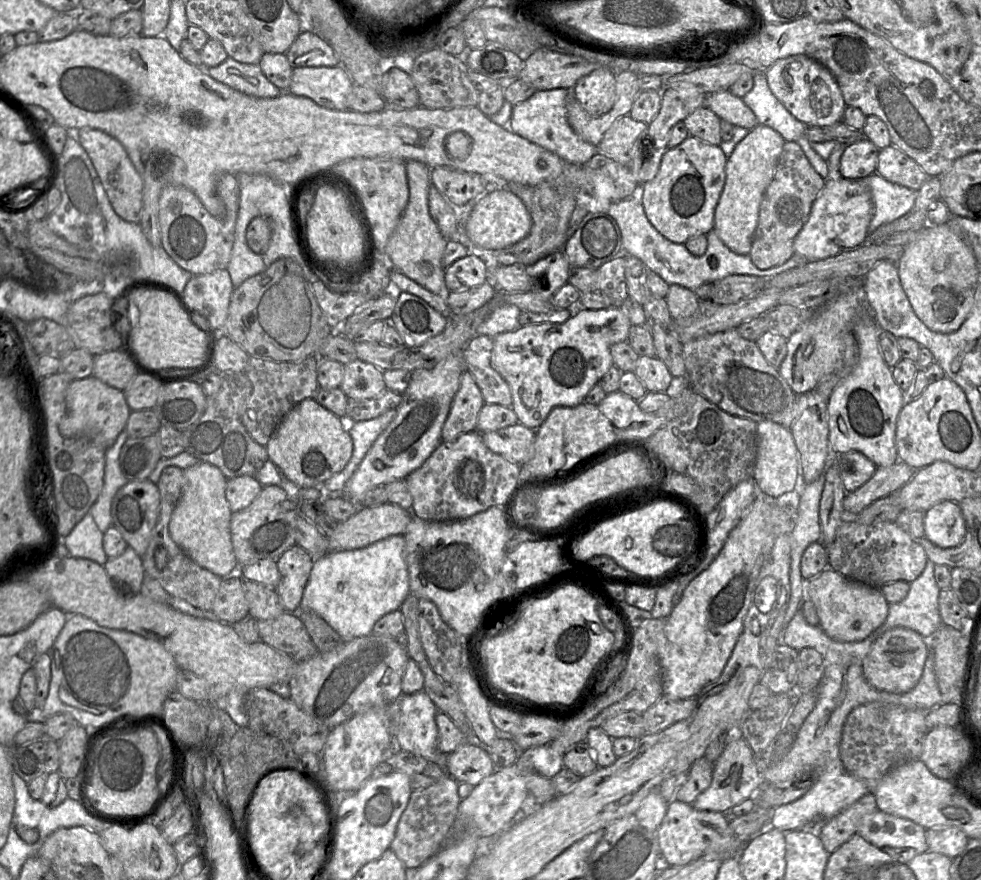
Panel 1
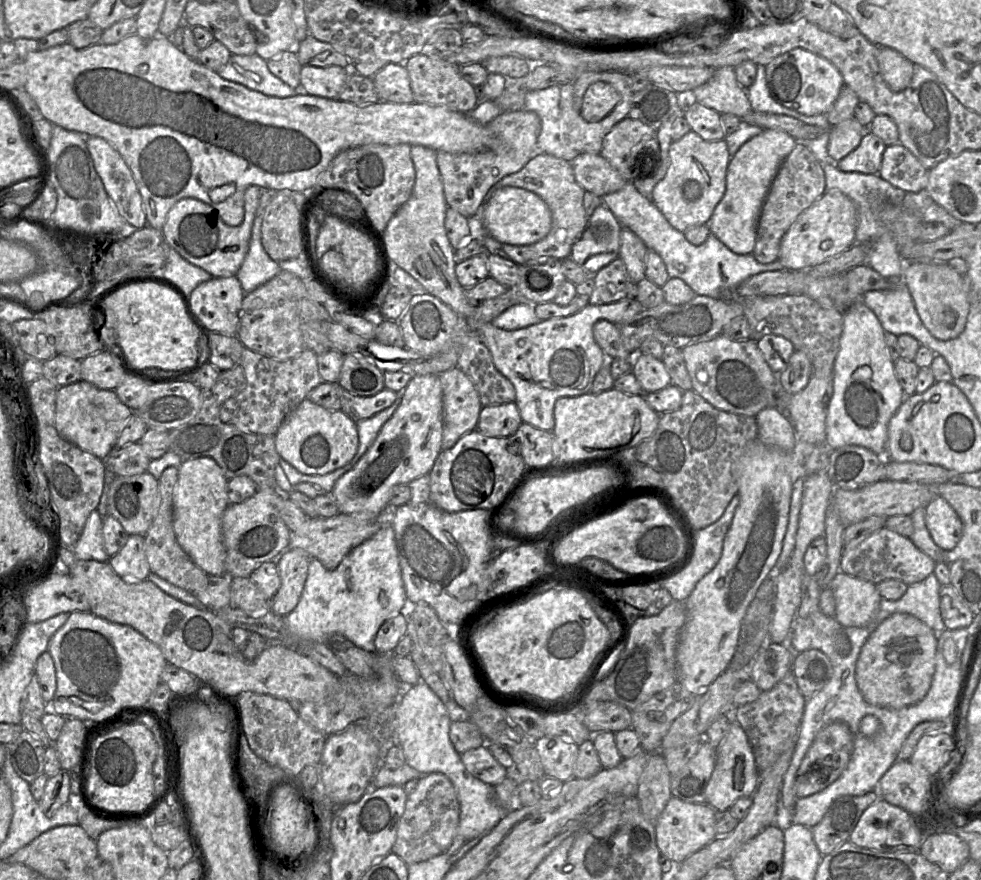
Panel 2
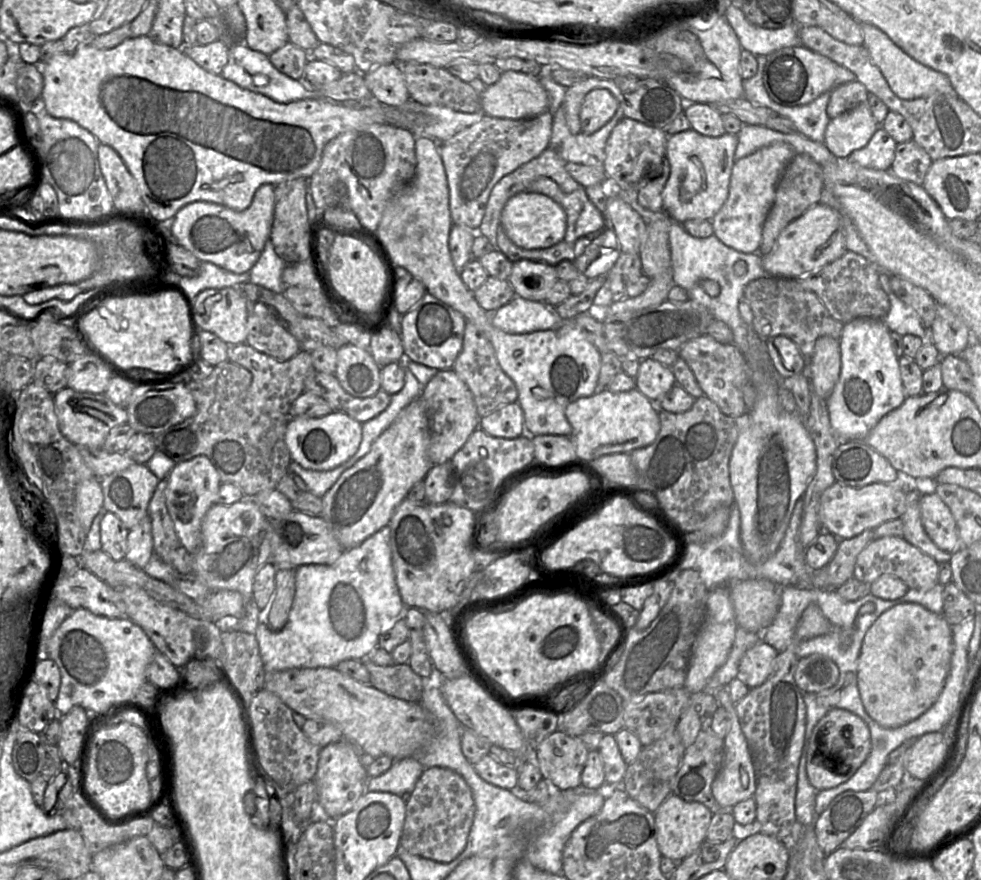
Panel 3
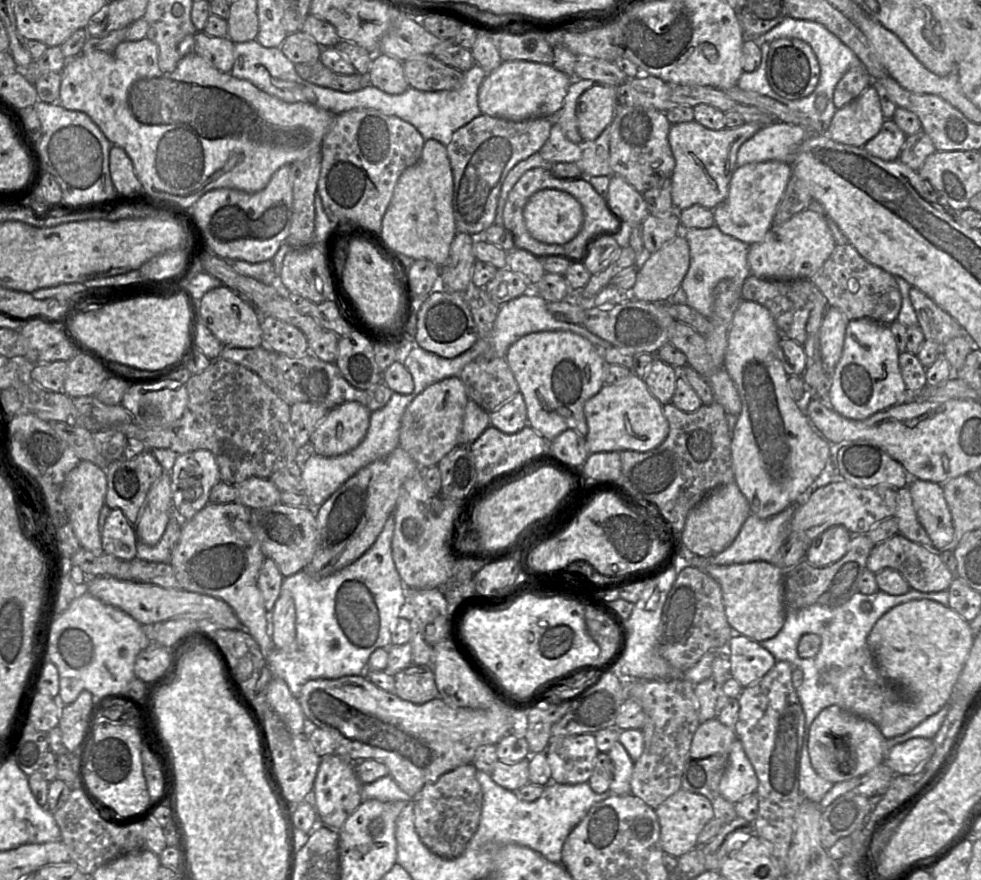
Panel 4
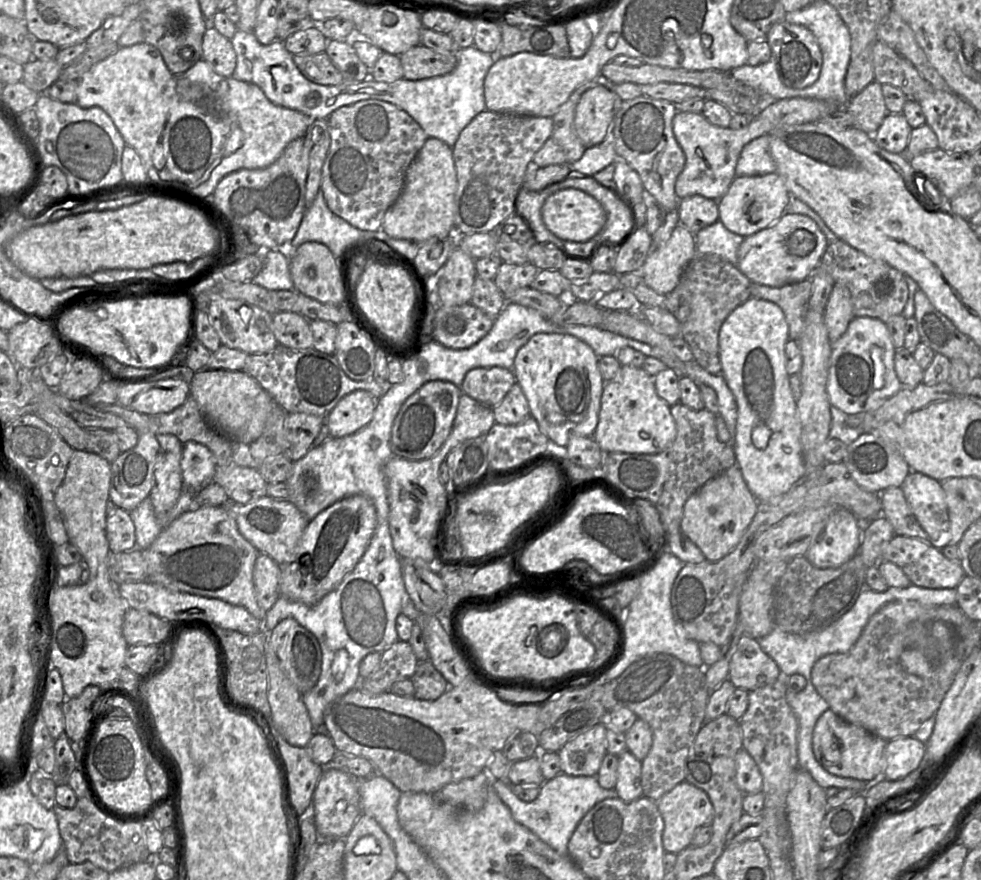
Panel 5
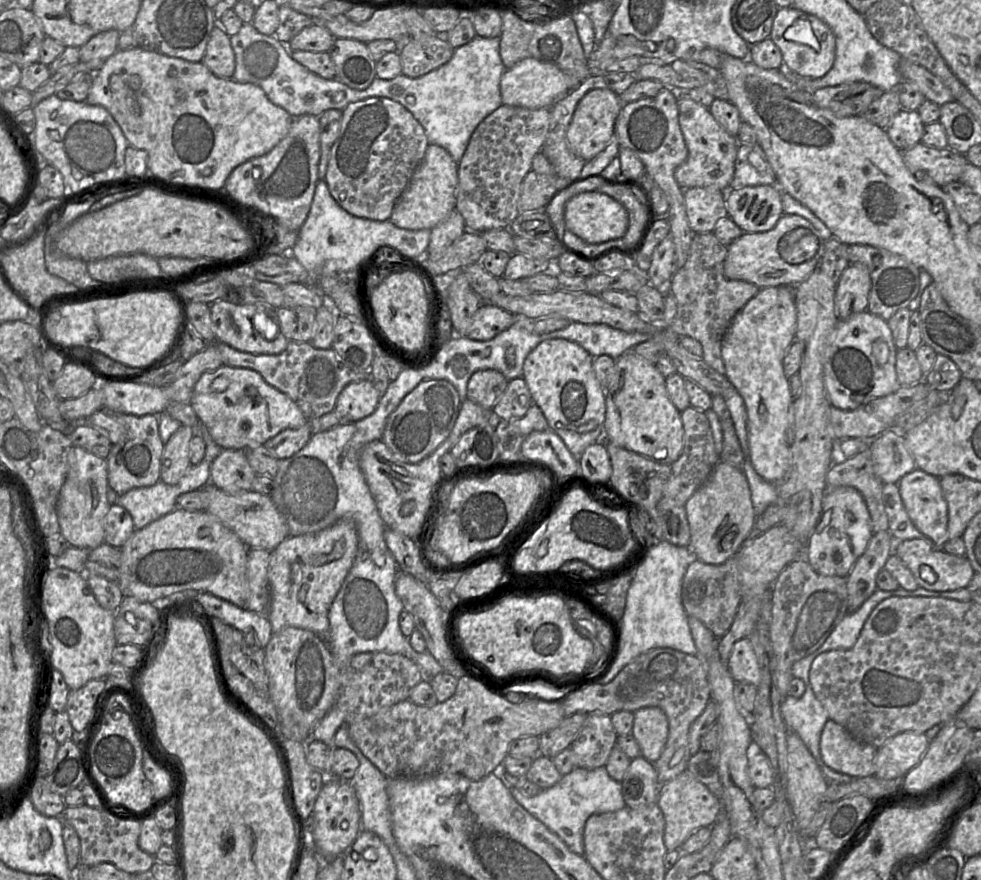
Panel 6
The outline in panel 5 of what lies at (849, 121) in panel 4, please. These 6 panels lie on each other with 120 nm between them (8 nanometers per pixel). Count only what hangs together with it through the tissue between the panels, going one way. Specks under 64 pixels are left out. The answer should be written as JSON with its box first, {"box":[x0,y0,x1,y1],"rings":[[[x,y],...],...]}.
{"box":[846,80,888,135],"rings":[[[876,80],[867,85],[846,104],[846,110],[853,115],[853,127],[873,135],[888,114],[882,94],[882,84]]]}

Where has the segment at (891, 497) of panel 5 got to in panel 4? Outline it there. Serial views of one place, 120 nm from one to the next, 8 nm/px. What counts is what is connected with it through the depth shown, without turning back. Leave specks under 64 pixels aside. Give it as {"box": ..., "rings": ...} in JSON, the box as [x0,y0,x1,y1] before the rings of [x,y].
{"box":[895,487,941,555],"rings":[[[908,487],[897,489],[895,517],[899,534],[912,542],[916,542],[940,555],[941,550],[935,548],[925,529],[919,522],[913,500]]]}

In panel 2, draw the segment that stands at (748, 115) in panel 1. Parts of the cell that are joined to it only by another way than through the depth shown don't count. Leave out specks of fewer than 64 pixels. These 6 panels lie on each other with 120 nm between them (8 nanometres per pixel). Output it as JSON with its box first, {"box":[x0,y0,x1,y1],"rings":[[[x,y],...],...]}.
{"box":[688,66,752,119],"rings":[[[731,66],[716,69],[709,81],[689,94],[688,100],[696,101],[719,114],[730,113],[740,119],[752,111],[746,90],[737,82],[735,67]]]}

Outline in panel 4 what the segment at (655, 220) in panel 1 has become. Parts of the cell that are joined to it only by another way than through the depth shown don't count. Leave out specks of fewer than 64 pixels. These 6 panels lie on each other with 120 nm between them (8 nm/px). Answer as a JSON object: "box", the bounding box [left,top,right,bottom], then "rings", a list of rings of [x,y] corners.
{"box":[668,120,766,212],"rings":[[[694,120],[671,125],[668,141],[675,159],[675,168],[670,178],[674,209],[679,212],[700,205],[714,210],[722,203],[728,195],[730,181],[737,168],[740,146],[763,126],[766,125],[752,122],[737,128],[711,130]]]}

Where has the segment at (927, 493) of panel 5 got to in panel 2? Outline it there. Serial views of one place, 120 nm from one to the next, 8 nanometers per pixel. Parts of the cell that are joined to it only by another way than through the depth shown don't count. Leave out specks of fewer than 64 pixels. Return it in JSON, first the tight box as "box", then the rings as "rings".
{"box":[925,496,963,550],"rings":[[[941,496],[925,507],[925,524],[933,541],[944,550],[955,548],[963,534],[960,517]]]}

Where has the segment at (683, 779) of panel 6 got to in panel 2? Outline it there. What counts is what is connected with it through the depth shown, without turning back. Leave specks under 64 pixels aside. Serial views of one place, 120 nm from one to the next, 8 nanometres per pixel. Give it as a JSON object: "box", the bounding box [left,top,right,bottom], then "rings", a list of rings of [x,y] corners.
{"box":[655,796,715,864],"rings":[[[671,796],[655,821],[657,848],[662,856],[675,864],[681,864],[715,838],[715,810],[707,804],[688,803]]]}

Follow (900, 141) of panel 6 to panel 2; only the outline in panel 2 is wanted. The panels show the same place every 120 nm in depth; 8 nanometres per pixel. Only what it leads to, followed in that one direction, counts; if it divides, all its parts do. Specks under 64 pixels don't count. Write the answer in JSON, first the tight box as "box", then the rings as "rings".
{"box":[836,130,886,174],"rings":[[[867,130],[858,147],[839,160],[836,166],[843,172],[878,174],[886,147],[881,138]]]}

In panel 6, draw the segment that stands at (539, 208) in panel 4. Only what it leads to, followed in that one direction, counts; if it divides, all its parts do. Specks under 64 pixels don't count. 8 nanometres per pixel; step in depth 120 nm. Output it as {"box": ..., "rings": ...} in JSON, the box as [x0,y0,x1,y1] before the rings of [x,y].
{"box":[565,191,629,243],"rings":[[[598,191],[582,192],[573,196],[565,205],[565,227],[587,243],[602,243],[624,238],[628,231],[629,215],[622,205],[624,199]]]}

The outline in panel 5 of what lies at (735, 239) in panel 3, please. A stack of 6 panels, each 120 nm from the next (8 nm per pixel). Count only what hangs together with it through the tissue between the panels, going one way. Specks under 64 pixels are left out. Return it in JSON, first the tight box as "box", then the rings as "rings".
{"box":[718,172,791,238],"rings":[[[777,172],[761,176],[736,176],[718,201],[719,221],[730,232],[746,238],[776,222],[787,211],[791,197]]]}

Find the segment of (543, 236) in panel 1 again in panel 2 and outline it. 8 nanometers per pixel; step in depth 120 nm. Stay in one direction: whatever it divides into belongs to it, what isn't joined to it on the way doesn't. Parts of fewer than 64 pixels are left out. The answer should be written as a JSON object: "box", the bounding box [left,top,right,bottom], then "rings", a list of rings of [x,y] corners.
{"box":[485,153,588,266],"rings":[[[539,153],[519,171],[504,176],[491,186],[485,196],[485,201],[495,190],[507,186],[523,188],[537,194],[549,207],[552,218],[550,231],[539,241],[528,245],[502,244],[507,257],[519,266],[544,256],[558,260],[568,258],[572,245],[581,236],[588,221],[588,215],[583,207],[585,190],[575,180],[571,162],[551,154]]]}

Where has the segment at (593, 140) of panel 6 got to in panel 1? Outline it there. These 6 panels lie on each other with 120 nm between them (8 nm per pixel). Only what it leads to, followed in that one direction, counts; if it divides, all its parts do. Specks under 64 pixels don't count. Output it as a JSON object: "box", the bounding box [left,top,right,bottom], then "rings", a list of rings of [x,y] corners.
{"box":[571,69,615,116],"rings":[[[608,69],[594,70],[582,77],[571,92],[587,114],[601,116],[615,102],[615,74]]]}

